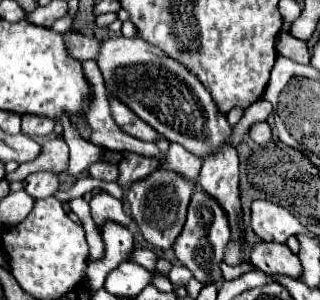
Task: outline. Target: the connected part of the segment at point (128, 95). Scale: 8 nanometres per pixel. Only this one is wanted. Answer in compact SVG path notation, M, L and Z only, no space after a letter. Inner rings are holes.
M117 36L105 40L97 64L103 72L109 92L125 102L141 120L153 126L169 142L177 142L201 158L203 164L199 172L199 184L225 210L231 224L231 240L225 250L225 264L241 266L249 262L243 258L247 244L243 238L245 230L241 226L243 208L239 198L239 158L235 146L227 144L233 134L233 126L229 124L227 114L221 114L221 110L217 110L213 104L209 90L197 82L189 68L181 66L181 62L169 58L169 54L145 42L143 38ZM221 134L227 134L227 138L217 138Z

